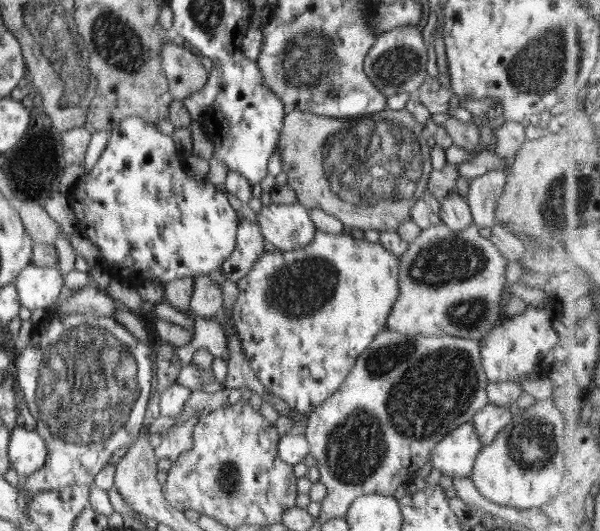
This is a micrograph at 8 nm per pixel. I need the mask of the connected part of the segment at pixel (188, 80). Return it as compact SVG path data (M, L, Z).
M171 41L162 42L160 57L174 98L183 102L184 98L196 95L206 85L209 75L195 51L191 52Z

